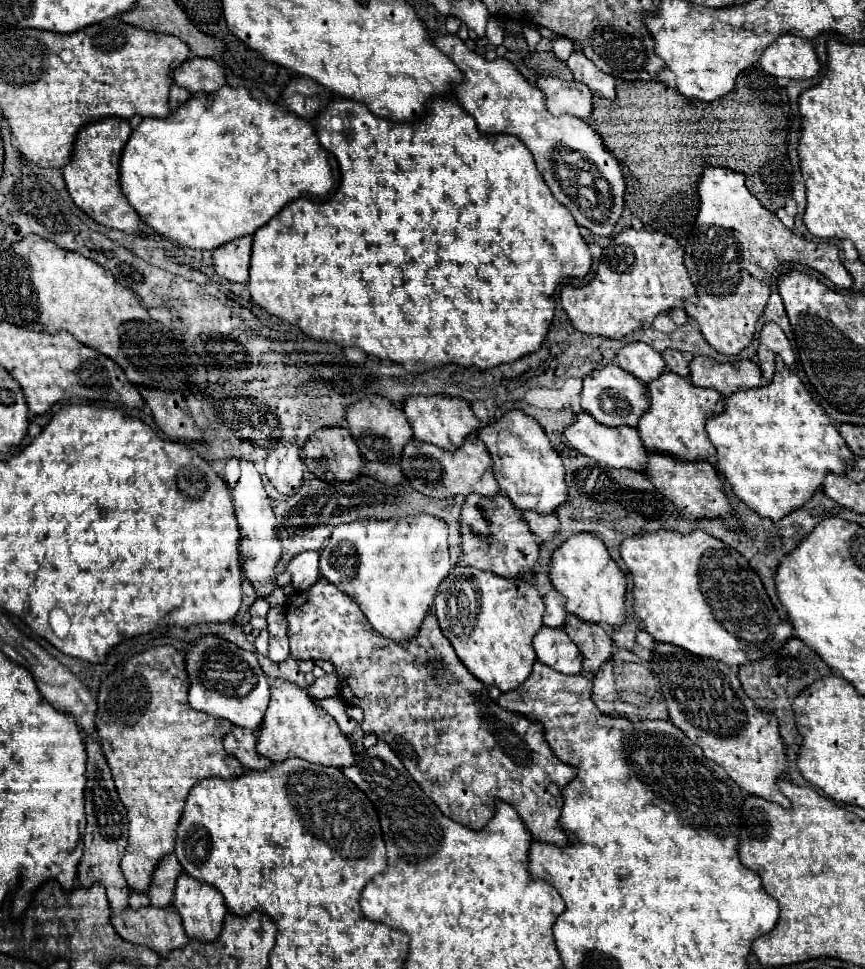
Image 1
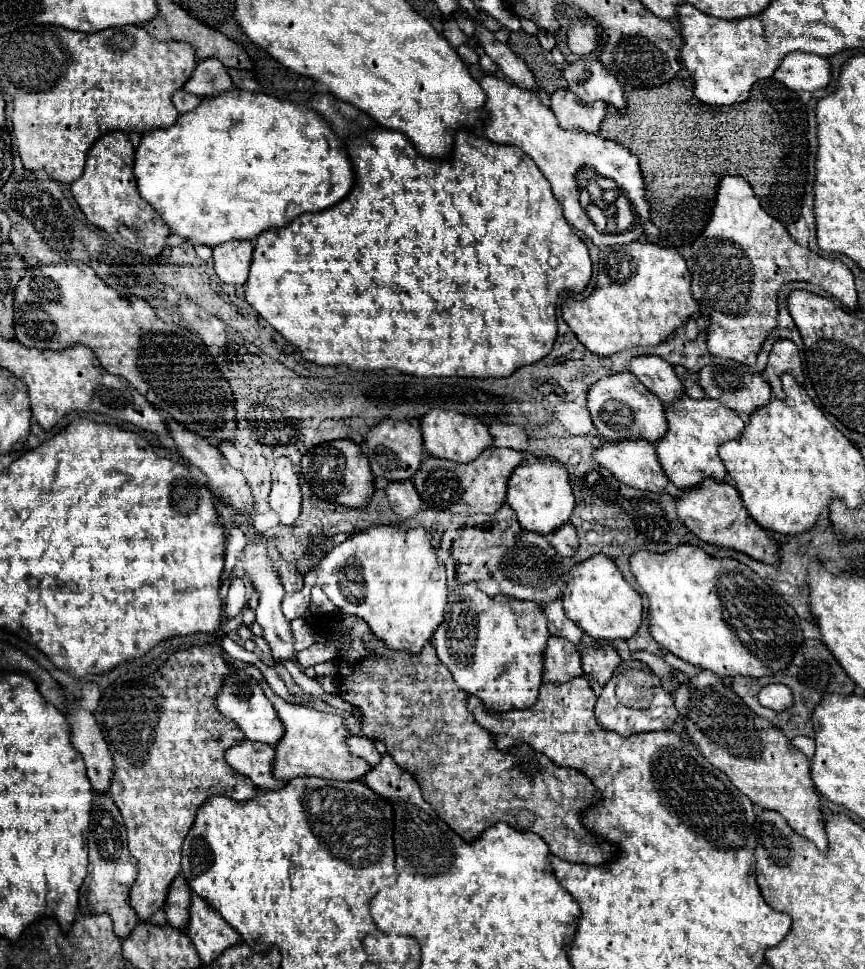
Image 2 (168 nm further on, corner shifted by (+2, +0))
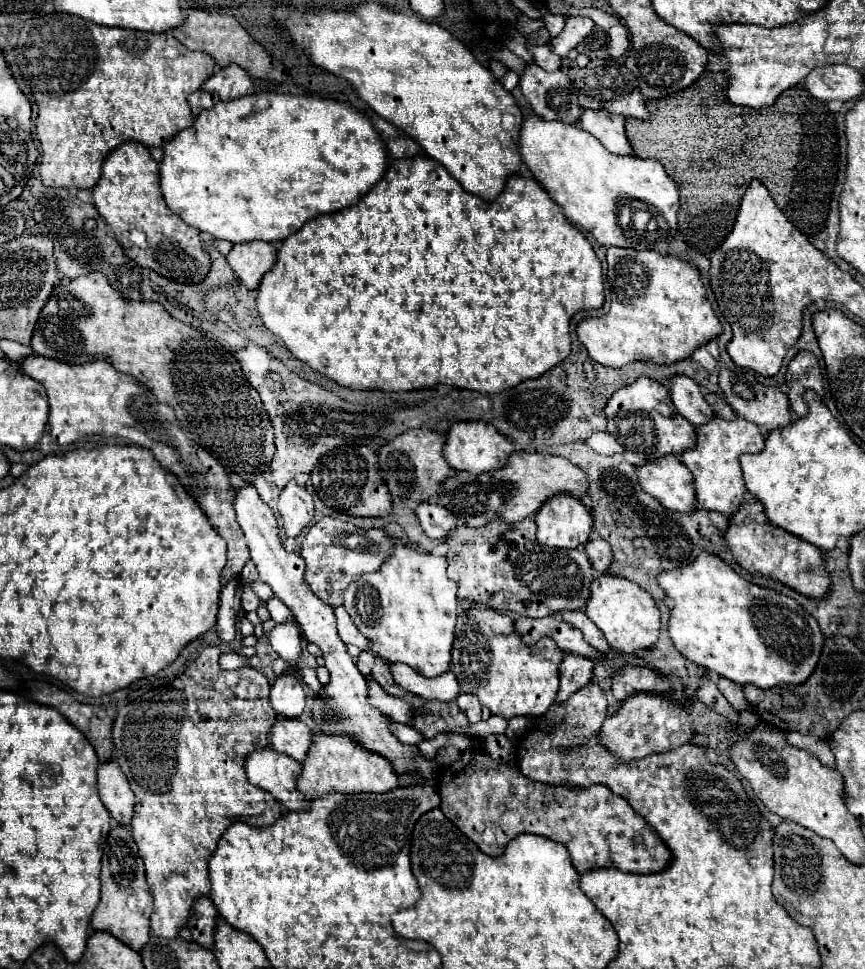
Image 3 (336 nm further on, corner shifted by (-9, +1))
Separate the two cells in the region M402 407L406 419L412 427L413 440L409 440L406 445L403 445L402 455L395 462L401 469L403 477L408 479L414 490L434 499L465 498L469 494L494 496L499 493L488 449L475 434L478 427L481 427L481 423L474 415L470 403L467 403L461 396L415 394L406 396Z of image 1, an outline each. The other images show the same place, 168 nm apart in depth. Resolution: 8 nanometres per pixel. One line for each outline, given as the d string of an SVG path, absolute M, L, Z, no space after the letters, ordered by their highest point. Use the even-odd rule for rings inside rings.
M408 395L402 403L403 412L412 427L413 439L434 444L438 448L454 451L462 445L465 438L477 432L480 420L474 415L470 403L461 396L448 395Z
M475 433L465 438L462 445L454 451L444 450L434 444L422 443L416 439L409 440L406 445L403 445L402 455L395 462L412 488L430 498L465 498L469 494L494 496L499 493L488 449Z

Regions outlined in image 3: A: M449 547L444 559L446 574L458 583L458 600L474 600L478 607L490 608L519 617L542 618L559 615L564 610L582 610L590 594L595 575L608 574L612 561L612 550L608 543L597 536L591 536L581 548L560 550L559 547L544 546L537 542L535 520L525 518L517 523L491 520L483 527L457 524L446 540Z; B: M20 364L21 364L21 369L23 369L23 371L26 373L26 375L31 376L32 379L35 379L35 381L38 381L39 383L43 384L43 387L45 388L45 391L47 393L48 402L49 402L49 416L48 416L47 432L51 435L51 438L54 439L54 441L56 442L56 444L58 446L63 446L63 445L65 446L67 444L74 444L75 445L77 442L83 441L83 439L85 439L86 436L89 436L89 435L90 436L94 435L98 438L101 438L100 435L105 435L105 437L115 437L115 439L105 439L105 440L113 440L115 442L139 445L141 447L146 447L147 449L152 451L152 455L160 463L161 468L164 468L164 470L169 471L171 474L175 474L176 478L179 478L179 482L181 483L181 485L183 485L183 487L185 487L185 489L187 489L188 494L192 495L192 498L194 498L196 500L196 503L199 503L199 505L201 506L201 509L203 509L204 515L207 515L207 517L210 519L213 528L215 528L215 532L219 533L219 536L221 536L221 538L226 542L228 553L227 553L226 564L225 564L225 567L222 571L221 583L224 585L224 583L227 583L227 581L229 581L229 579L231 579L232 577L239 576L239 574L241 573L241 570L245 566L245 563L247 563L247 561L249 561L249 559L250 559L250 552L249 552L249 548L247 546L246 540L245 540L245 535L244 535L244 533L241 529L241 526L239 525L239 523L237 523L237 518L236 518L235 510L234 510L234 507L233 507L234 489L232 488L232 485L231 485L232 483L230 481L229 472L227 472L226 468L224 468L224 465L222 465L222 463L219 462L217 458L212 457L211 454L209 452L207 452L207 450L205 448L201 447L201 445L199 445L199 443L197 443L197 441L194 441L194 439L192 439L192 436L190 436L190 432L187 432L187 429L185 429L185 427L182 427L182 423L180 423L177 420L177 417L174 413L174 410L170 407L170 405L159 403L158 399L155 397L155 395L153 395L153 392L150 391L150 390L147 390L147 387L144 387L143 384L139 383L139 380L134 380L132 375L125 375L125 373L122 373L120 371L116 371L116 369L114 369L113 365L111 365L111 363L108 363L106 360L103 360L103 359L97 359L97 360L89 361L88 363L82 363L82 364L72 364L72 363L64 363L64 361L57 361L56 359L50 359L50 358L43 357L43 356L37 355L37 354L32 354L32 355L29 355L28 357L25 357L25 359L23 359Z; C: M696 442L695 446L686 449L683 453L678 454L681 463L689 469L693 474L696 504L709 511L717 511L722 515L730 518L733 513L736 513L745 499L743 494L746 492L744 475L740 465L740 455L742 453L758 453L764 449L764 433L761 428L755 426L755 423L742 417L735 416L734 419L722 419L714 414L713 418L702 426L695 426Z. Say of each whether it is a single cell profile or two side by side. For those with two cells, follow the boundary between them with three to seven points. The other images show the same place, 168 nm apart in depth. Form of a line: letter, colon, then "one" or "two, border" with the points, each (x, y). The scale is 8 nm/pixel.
A: two, border (581, 548), (584, 550), (595, 573)
B: one
C: one

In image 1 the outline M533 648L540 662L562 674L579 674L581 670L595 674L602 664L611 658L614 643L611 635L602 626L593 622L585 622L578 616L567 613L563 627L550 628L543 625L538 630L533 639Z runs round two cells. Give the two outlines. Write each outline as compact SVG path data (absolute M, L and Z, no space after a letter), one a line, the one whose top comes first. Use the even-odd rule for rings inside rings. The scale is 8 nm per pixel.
M567 613L563 630L582 653L582 670L598 672L614 651L612 637L604 628L593 622L585 622L578 616Z
M543 625L533 639L537 659L562 674L579 674L583 657L580 649L561 628Z

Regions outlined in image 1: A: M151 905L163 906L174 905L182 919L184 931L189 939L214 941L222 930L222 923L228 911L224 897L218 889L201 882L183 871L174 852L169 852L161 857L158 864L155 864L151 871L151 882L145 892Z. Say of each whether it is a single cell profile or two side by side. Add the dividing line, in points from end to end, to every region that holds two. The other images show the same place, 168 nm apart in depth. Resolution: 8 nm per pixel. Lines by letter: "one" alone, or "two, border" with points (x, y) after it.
A: two, border (182, 870), (174, 880), (172, 890), (173, 904)

